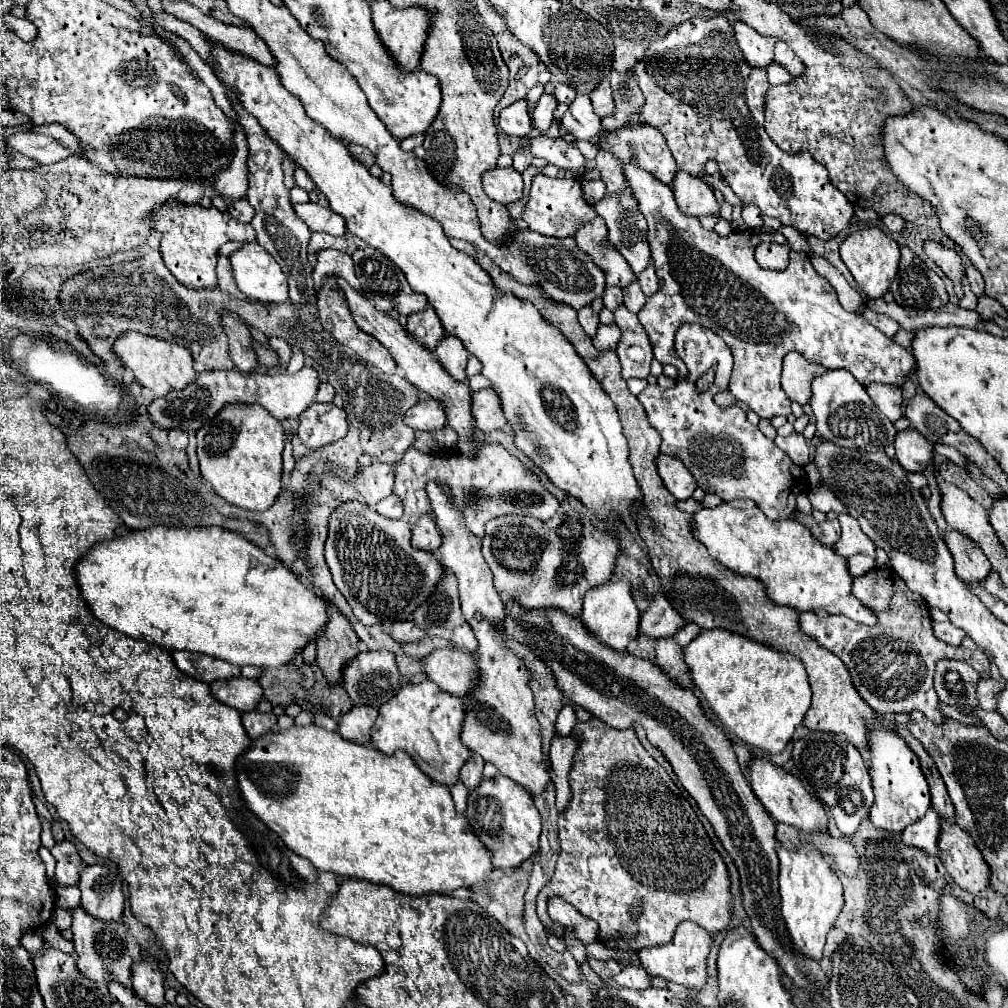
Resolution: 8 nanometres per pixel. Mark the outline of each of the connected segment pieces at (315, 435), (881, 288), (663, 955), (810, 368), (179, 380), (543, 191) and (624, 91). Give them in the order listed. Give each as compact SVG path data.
M313 403L299 417L299 437L305 447L319 449L347 435L347 413L335 403Z
M865 227L861 231L851 233L841 243L841 259L849 267L857 285L867 293L867 297L877 299L889 291L889 285L895 279L897 263L899 263L899 245L895 239L885 235L879 227Z
M681 923L679 931L675 931L675 937L671 943L665 943L663 947L649 947L647 951L639 951L639 963L651 977L663 977L665 981L673 981L685 987L703 987L707 977L707 955L713 943L713 935L703 931L697 923Z
M795 351L787 353L783 359L783 375L781 375L783 391L791 401L805 405L811 399L811 381L823 371L825 369L821 365L807 361L801 353Z
M129 331L127 335L123 335L123 339L119 339L119 343L115 343L115 353L125 363L125 367L133 371L135 381L151 389L157 397L165 397L171 391L185 389L189 383L195 381L195 375L197 375L193 369L193 357L189 349L175 343L167 343L157 337L147 337L147 335Z
M537 173L533 177L529 201L523 213L523 221L529 225L531 231L549 237L573 237L583 223L589 223L595 217L597 217L595 207L585 201L579 179L555 179L543 173Z
M611 71L611 89L615 99L615 111L603 117L603 129L607 131L625 127L629 121L635 121L645 101L633 71L627 71L627 73Z

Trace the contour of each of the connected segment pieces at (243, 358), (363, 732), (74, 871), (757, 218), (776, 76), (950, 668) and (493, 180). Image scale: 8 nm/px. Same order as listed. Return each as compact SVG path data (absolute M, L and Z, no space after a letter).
M223 311L221 323L225 327L225 333L229 337L229 357L235 363L235 367L241 373L251 373L257 367L255 351L251 351L251 333L245 327L245 323L237 317L237 313Z
M353 707L351 713L347 713L343 719L339 719L339 735L353 743L371 743L371 727L377 719L379 711L375 707Z
M63 839L63 841L55 843L55 847L51 849L51 855L57 861L55 883L57 885L77 885L79 883L79 873L83 869L83 861L77 853L77 847L71 841Z
M743 205L743 213L741 213L745 225L749 229L757 229L763 225L763 219L761 219L761 211L755 207L755 205Z
M773 63L771 67L767 67L767 79L769 79L769 85L781 85L781 83L789 83L791 75L783 67Z
M943 659L937 663L935 691L943 705L977 711L979 709L977 683L979 673L967 663L951 659Z
M495 167L483 175L483 189L493 201L509 205L523 197L523 177L513 167Z

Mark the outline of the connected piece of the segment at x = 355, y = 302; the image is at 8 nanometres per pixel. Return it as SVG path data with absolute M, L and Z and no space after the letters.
M337 277L337 287L343 291L347 307L351 311L355 323L359 325L359 329L363 329L365 333L373 335L379 343L383 343L389 349L389 353L393 355L397 367L403 369L407 381L413 383L417 389L429 393L433 399L443 401L445 411L447 411L447 425L453 427L457 431L457 435L459 435L459 443L457 443L459 451L469 455L469 457L475 455L473 451L475 451L475 441L479 439L479 429L475 427L475 419L471 415L471 389L469 389L469 385L453 379L443 369L443 365L439 363L439 359L435 357L433 351L429 351L423 343L415 341L397 319L391 319L385 311L379 311L369 299L365 299L357 289L353 289L343 277Z

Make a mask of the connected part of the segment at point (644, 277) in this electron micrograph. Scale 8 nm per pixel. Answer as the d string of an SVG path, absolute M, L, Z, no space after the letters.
M649 263L649 265L641 271L641 275L639 275L637 279L639 279L639 283L641 283L641 291L643 291L647 297L649 297L649 295L655 295L655 291L659 289L659 281L657 281L653 263Z

